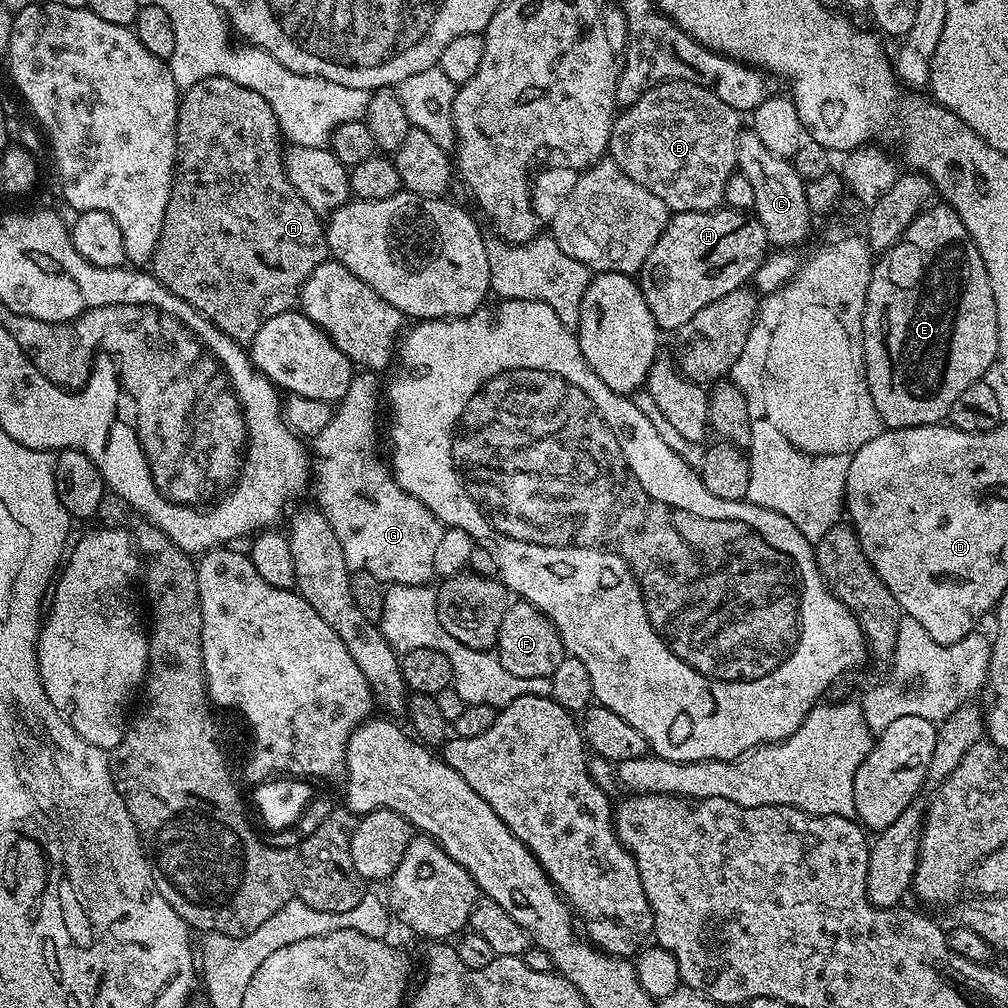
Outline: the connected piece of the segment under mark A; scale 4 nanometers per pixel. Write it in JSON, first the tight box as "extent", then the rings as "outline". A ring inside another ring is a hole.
{"extent":[150,76,329,346],"outline":[[[215,76],[206,78],[194,86],[183,89],[180,98],[180,109],[176,115],[176,167],[172,178],[172,189],[166,206],[166,218],[162,222],[162,234],[158,238],[156,252],[150,261],[150,271],[162,286],[166,286],[168,292],[173,292],[182,302],[194,306],[194,310],[201,312],[208,321],[222,334],[229,336],[241,346],[251,345],[254,334],[270,322],[278,314],[289,311],[297,303],[300,295],[300,287],[310,278],[314,266],[329,259],[328,238],[322,217],[294,190],[290,178],[284,169],[284,158],[282,155],[282,133],[278,126],[278,118],[274,110],[270,110],[270,102],[262,98],[254,90],[246,86],[238,86],[238,82],[230,82],[230,78]]]}

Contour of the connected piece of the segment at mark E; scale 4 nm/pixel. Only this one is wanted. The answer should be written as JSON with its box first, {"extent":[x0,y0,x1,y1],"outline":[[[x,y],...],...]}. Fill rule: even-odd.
{"extent":[864,202,1000,429],"outline":[[[943,202],[933,203],[931,206],[919,212],[906,226],[904,235],[900,237],[892,249],[883,258],[875,261],[872,277],[870,278],[870,290],[866,294],[866,306],[864,307],[864,376],[868,379],[870,398],[874,402],[874,410],[878,410],[880,423],[885,429],[909,428],[910,426],[926,426],[927,424],[939,424],[947,421],[950,406],[958,402],[962,390],[966,386],[974,386],[974,382],[982,380],[986,373],[997,363],[1000,351],[998,350],[998,314],[994,306],[994,290],[990,290],[990,278],[986,274],[986,266],[982,262],[982,254],[978,254],[978,246],[974,238],[962,226],[962,218]]]}

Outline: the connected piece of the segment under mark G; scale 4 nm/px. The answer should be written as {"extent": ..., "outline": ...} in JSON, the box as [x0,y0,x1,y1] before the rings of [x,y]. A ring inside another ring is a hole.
{"extent":[310,370,445,585],"outline":[[[360,370],[355,373],[350,382],[350,390],[346,390],[346,394],[335,405],[332,418],[322,431],[310,440],[310,463],[314,473],[314,492],[316,488],[316,500],[324,517],[330,522],[330,526],[334,530],[334,534],[338,534],[338,542],[342,542],[342,554],[346,558],[349,569],[352,572],[369,572],[374,574],[374,578],[384,581],[385,585],[391,584],[421,584],[427,585],[430,578],[436,576],[434,570],[434,553],[438,551],[438,542],[442,542],[442,534],[445,525],[441,524],[440,519],[430,510],[426,510],[426,506],[422,506],[422,502],[418,498],[414,498],[406,490],[402,490],[402,486],[398,486],[398,482],[392,477],[391,467],[387,463],[384,464],[376,457],[376,376],[377,373],[372,370]]]}

